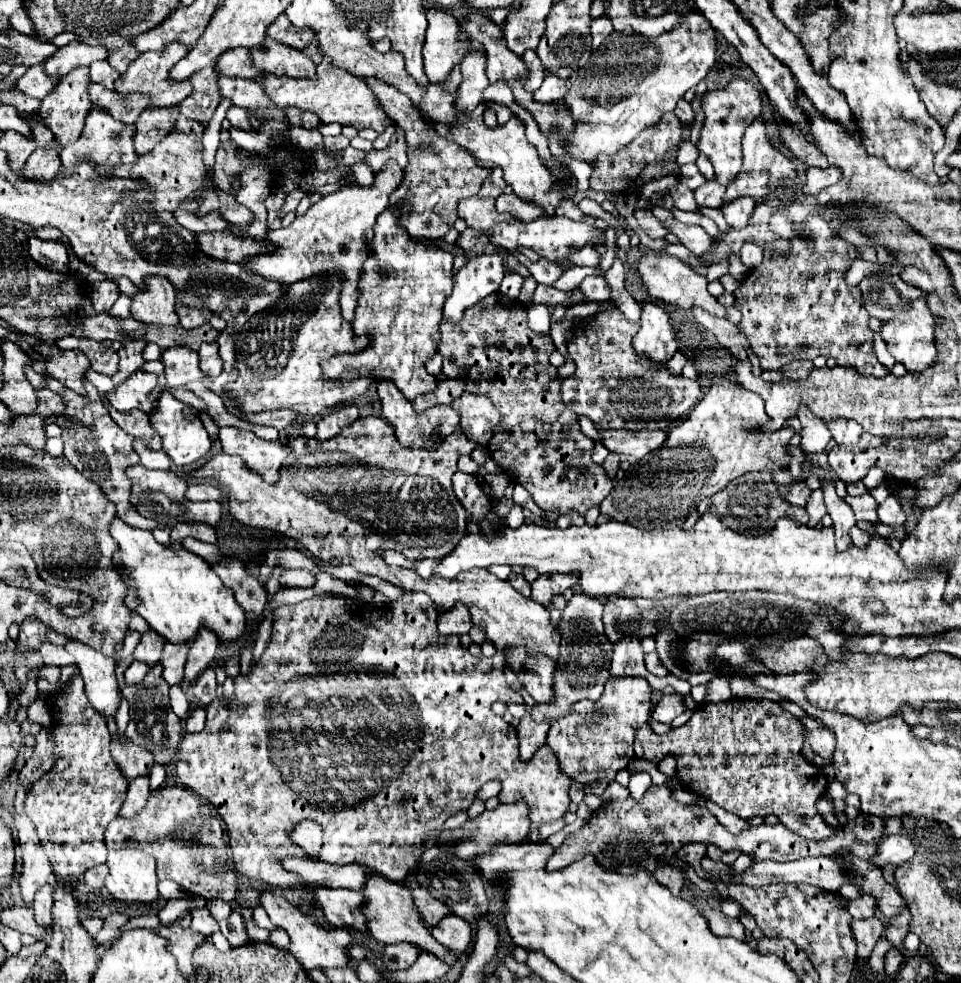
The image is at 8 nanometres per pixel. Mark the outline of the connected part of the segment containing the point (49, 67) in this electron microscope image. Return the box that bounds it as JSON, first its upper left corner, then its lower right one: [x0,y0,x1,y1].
[44,42,106,76]

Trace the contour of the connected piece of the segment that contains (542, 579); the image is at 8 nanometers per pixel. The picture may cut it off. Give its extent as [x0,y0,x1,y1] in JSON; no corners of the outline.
[532,574,578,604]

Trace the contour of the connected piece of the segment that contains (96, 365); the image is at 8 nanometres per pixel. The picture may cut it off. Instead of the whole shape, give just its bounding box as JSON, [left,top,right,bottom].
[56,336,118,376]

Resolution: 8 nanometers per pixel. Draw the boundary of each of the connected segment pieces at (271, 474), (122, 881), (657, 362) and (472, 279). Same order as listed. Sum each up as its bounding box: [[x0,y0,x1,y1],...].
[[218,426,290,482],[106,848,158,902],[634,302,678,368],[444,254,504,322]]

